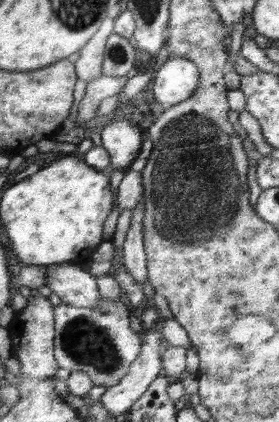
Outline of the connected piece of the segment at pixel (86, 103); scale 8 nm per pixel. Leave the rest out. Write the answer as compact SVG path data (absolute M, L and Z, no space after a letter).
M102 75L86 82L86 93L78 106L76 117L78 127L84 126L84 122L95 117L98 106L103 99L112 97L122 90L122 86L128 82L128 76L110 77Z

